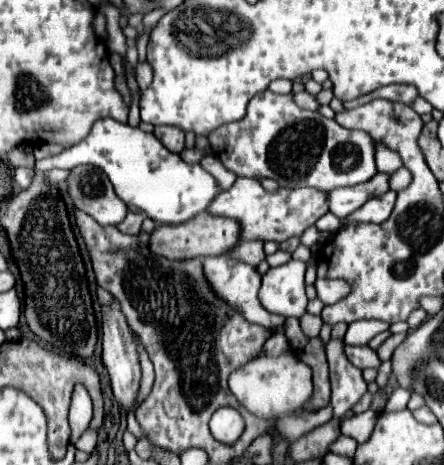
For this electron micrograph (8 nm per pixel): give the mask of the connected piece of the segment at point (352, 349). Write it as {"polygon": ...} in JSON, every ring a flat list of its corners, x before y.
{"polygon":[[346,346,346,356,360,370,378,368,382,364,380,358,378,358,378,354,370,346]]}

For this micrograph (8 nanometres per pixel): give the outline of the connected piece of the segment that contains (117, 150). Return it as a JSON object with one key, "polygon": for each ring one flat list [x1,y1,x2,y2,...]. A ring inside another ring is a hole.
{"polygon":[[112,118,96,120,90,134,82,142,56,156,38,160,36,170,70,170,72,166,80,164,102,168,108,174,118,198,128,208,138,208,158,224,182,224,198,212,204,212,218,194,216,180,200,164,186,164,178,154,168,152,154,134,142,132,140,128,132,128,130,124,122,124]]}

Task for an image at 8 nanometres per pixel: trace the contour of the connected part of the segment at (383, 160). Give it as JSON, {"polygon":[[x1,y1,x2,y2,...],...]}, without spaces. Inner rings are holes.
{"polygon":[[378,144,376,164,378,164,378,170,392,174,402,166,402,160,400,160,400,156,396,156,396,152,392,152,390,148,384,148,382,144]]}

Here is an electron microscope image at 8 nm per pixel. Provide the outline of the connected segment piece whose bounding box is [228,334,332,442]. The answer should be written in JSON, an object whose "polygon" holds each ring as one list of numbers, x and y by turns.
{"polygon":[[284,334,270,336,264,342,264,352,258,358,252,358,248,364,244,364,244,368,232,372,232,376,228,378,230,392,236,396,236,400,250,414,256,414,256,418,276,418,274,428,288,442,294,442,310,430,332,420,332,406,318,411,303,411,304,404,313,393,312,370,306,368,304,362,296,360,296,356,292,356,292,350,294,348,290,346]]}

